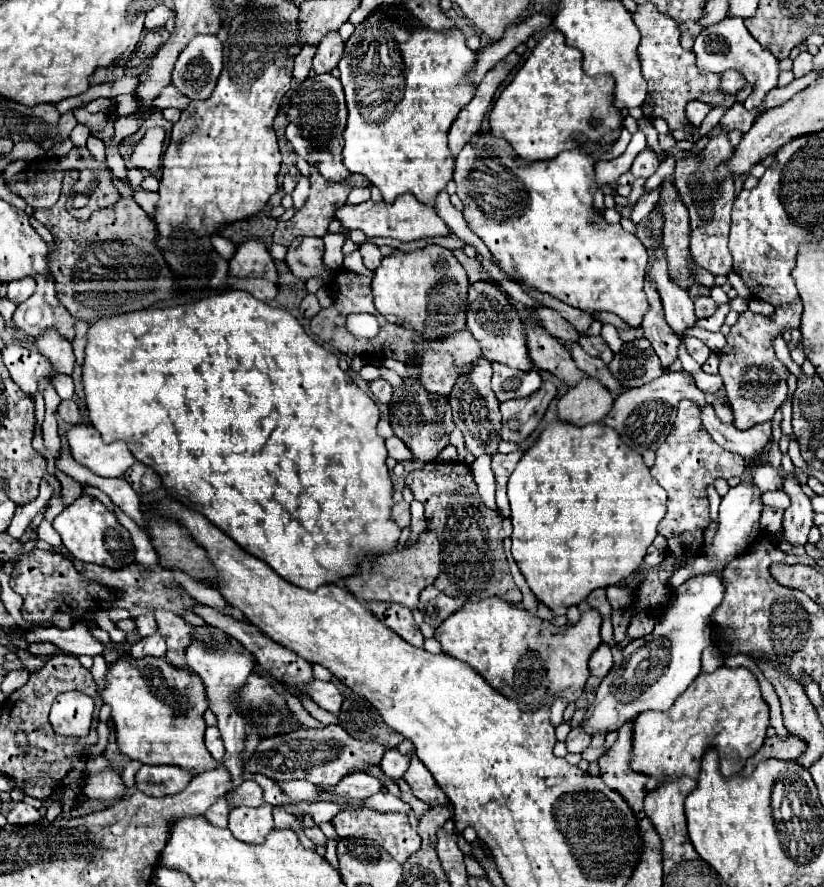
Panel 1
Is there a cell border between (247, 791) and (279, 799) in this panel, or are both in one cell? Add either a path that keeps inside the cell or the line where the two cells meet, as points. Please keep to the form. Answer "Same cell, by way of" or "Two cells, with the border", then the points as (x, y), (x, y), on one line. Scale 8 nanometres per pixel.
Two cells, with the border (244, 780), (256, 781), (263, 790), (263, 799), (266, 802)

